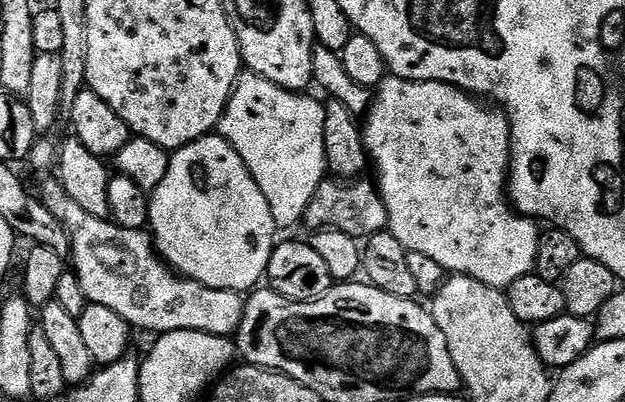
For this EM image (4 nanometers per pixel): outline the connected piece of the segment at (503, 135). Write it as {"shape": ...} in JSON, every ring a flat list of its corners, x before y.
{"shape":[[387,74,380,86,376,88,373,103,365,116,362,140,366,146,369,162,372,164,372,171,378,174,376,186,384,201,384,209,388,209,388,229,396,237,396,241,400,241,400,245,404,245,407,251,425,253,428,257,432,257,432,261,438,262,448,273,467,275,489,287,505,289,512,285,512,281,516,281,516,277,524,277,533,272,540,227,535,220,519,215,508,198,510,121,501,110,493,106,485,107,482,103,485,102,481,98,471,95,469,91,461,91,451,83,412,81,401,79,398,75]]}

